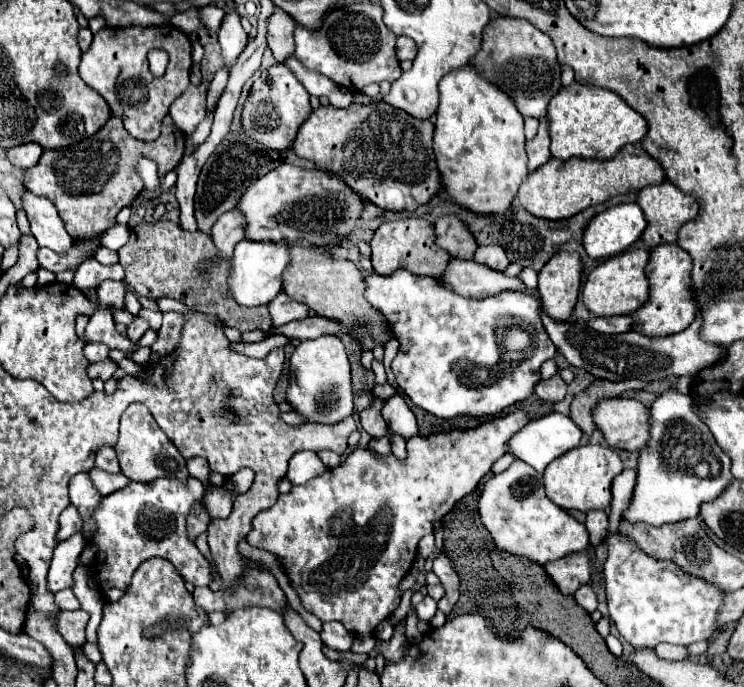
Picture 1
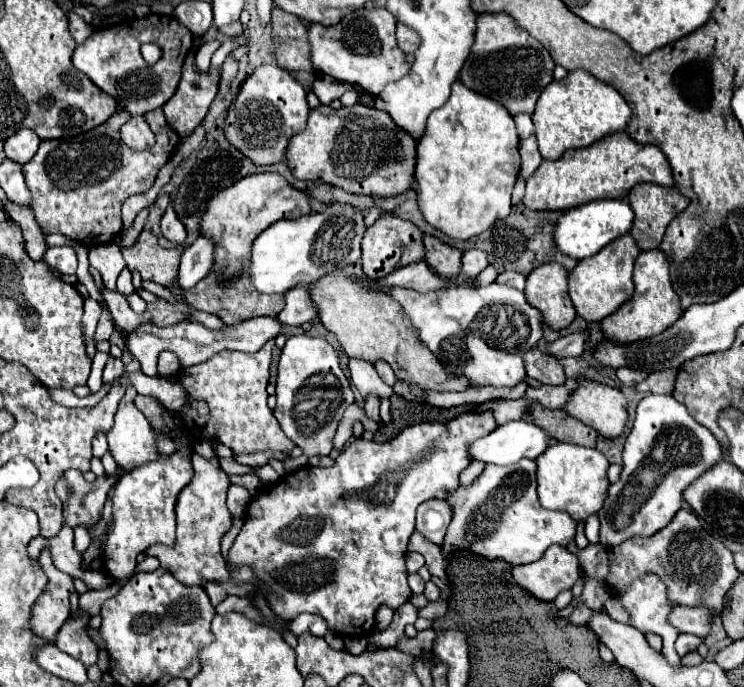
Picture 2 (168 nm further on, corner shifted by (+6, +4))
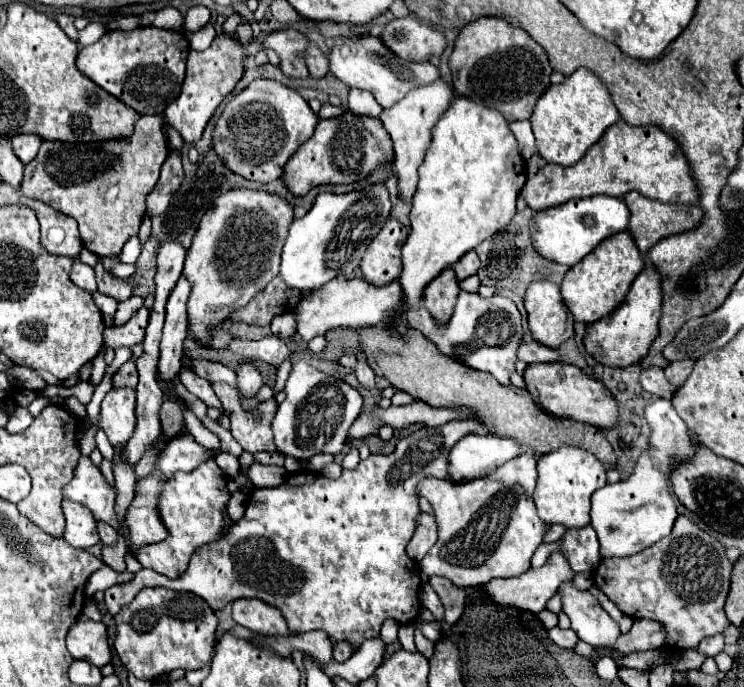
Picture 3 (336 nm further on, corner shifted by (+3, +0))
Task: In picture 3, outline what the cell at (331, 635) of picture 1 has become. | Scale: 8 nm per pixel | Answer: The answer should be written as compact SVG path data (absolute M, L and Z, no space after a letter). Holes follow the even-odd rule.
M253 598L233 602L233 620L257 634L291 634L279 608Z

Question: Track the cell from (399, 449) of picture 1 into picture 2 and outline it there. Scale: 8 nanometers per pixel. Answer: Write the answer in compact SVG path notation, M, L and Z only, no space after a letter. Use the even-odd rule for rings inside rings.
M368 396L368 398L366 398L366 404L364 404L364 410L366 410L366 414L368 414L374 422L382 424L382 418L380 418L380 414L378 414L378 406L380 406L380 398L378 398L378 396Z

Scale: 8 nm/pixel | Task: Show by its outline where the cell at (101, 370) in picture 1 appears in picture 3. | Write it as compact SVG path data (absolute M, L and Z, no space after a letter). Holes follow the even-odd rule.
M129 360L125 362L119 372L113 376L113 386L129 386L129 388L135 388L137 384L137 376L135 376L137 368L135 368L135 362Z

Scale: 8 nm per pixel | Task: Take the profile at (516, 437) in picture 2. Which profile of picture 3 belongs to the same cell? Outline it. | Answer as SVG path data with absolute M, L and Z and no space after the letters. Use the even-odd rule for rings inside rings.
M469 434L459 440L449 452L449 478L469 482L491 474L507 460L519 456L523 446L511 438L493 434Z

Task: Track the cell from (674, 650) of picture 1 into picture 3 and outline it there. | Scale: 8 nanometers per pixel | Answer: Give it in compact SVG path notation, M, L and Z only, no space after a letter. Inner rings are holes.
M715 634L715 636L703 638L701 644L697 646L697 650L703 652L703 654L707 654L707 656L715 656L715 654L719 654L723 650L723 646L725 646L723 634Z

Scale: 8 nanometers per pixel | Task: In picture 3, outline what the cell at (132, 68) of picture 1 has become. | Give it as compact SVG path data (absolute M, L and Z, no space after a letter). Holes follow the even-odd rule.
M135 28L131 32L105 32L95 44L83 46L77 56L77 68L97 86L125 102L141 114L163 114L179 96L185 78L189 42L183 32L161 28Z

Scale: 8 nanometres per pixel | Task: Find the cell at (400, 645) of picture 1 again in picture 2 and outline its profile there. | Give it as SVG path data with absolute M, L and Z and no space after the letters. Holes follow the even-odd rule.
M424 630L424 632L418 632L416 638L402 636L394 648L410 656L422 656L424 652L430 650L432 640L434 640L434 630Z

